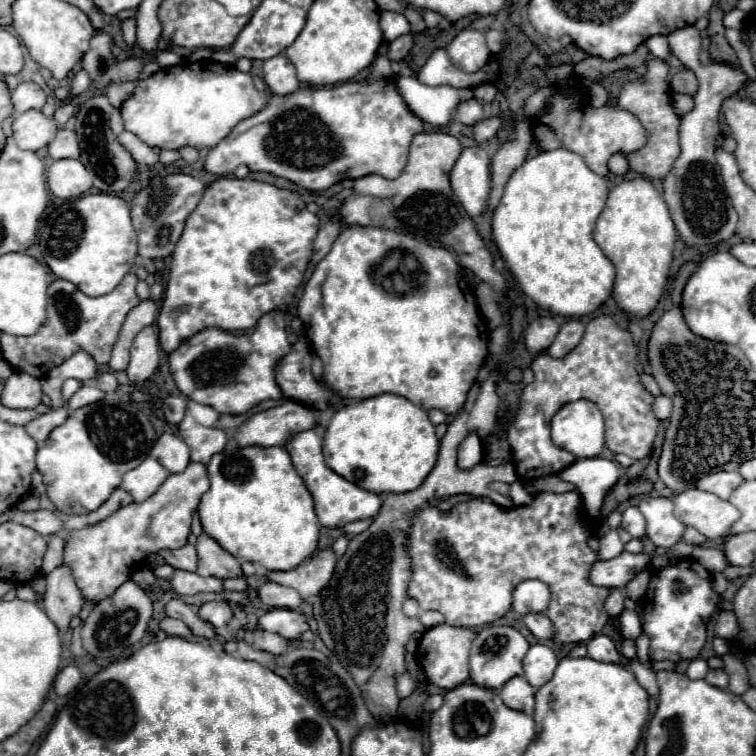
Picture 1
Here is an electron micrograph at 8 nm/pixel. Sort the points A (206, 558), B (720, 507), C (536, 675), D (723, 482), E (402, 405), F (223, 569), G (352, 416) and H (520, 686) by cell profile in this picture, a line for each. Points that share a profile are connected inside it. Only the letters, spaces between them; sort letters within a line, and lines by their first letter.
A F
B
C
D
E G
H

